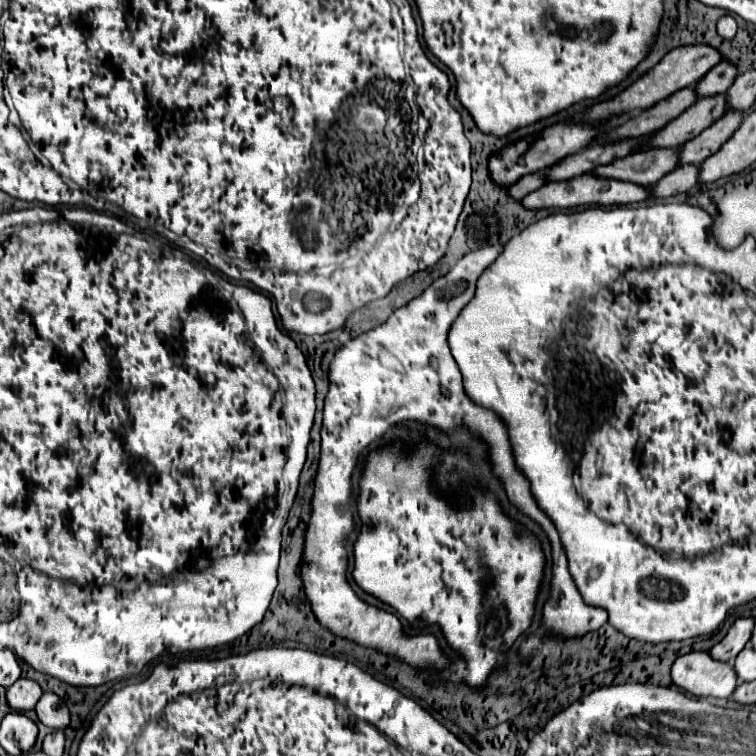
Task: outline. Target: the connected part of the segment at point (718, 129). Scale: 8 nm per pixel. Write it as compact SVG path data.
M728 111L720 121L716 121L712 127L704 129L698 137L686 141L686 145L680 147L678 163L680 165L700 165L704 159L708 159L712 153L716 153L722 143L726 143L732 133L742 123L742 115L738 111Z

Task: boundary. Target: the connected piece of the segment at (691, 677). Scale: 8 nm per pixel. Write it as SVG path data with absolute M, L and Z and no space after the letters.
M692 651L674 661L672 683L696 697L726 699L736 689L736 673L732 665L714 661L706 651Z

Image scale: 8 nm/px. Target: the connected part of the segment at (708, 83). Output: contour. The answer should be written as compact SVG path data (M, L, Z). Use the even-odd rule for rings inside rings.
M720 61L718 65L714 65L710 69L710 73L706 73L694 85L694 91L696 91L698 97L714 97L714 95L720 95L720 93L724 93L732 85L736 73L738 71L728 61Z

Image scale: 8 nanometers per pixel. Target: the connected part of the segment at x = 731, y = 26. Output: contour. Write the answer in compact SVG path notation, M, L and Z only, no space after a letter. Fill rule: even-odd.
M730 15L720 17L720 21L718 21L718 35L722 39L732 39L736 35L736 21Z

